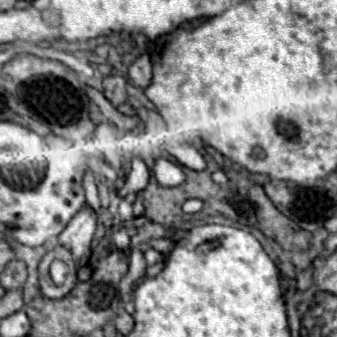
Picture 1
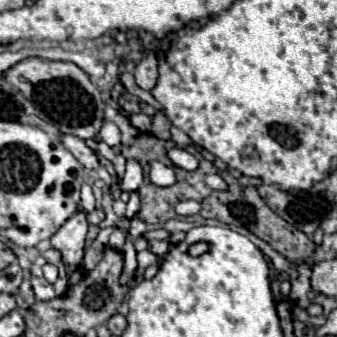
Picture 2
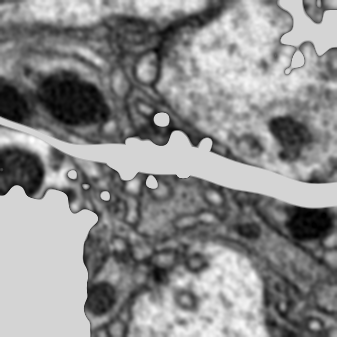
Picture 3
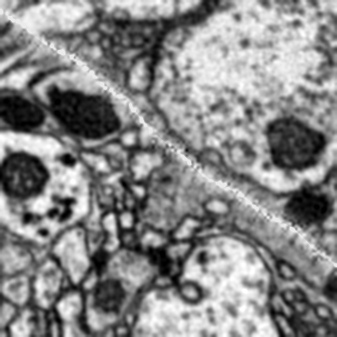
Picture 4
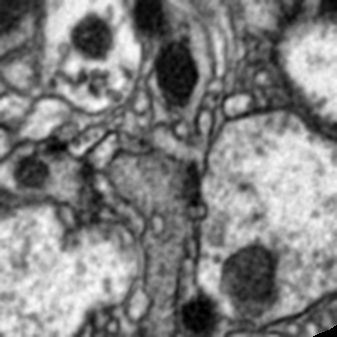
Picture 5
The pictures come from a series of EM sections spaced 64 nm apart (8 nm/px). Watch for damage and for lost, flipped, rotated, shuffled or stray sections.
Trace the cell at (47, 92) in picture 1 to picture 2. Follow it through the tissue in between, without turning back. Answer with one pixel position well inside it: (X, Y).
(63, 93)

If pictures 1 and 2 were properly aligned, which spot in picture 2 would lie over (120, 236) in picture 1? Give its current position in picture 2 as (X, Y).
(114, 237)

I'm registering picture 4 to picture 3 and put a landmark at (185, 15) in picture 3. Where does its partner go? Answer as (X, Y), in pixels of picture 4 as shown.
(180, 15)

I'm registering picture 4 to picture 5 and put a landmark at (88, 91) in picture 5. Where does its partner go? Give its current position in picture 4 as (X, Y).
(67, 206)

